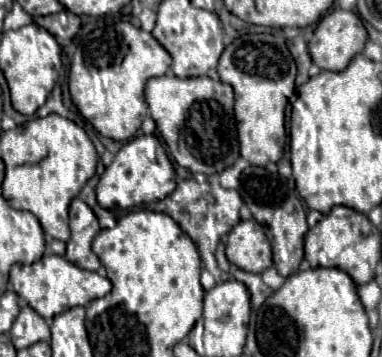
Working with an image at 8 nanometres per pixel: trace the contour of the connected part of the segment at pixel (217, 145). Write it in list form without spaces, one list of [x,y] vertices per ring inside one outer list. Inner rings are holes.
[[[160,76],[146,82],[146,104],[174,160],[192,174],[220,174],[232,166],[238,154],[238,132],[234,120],[232,86],[208,76],[176,78]]]

